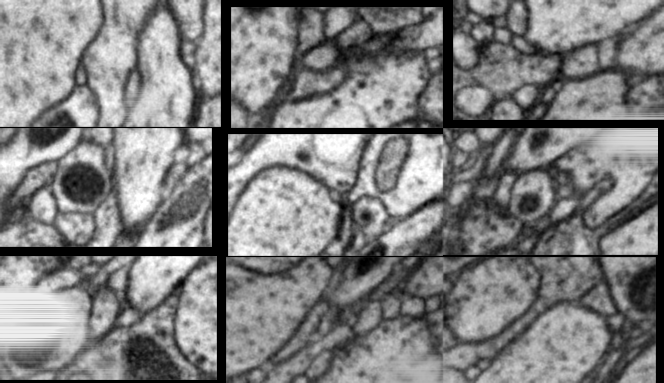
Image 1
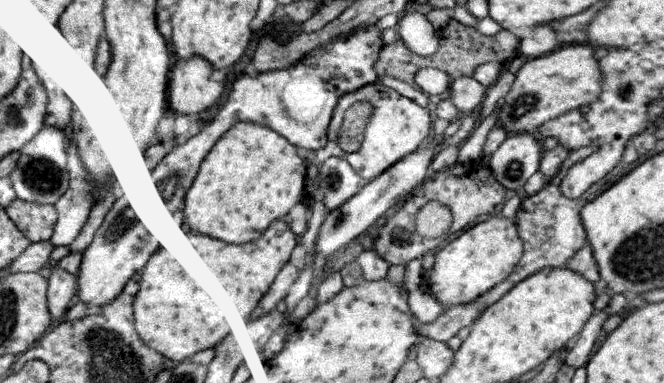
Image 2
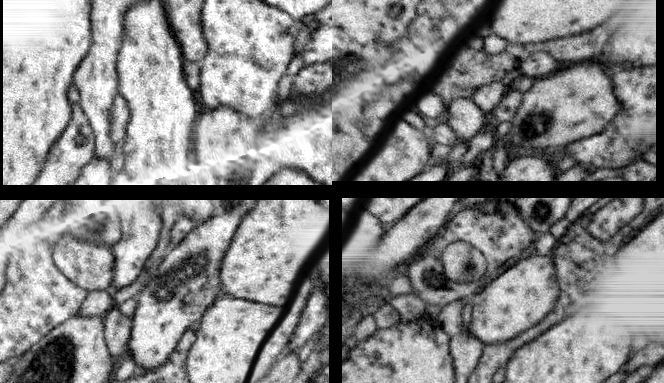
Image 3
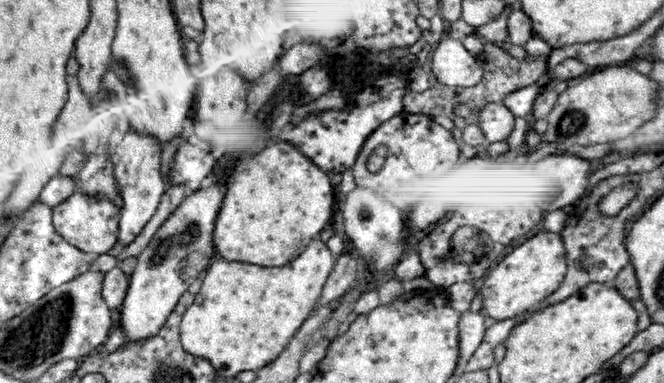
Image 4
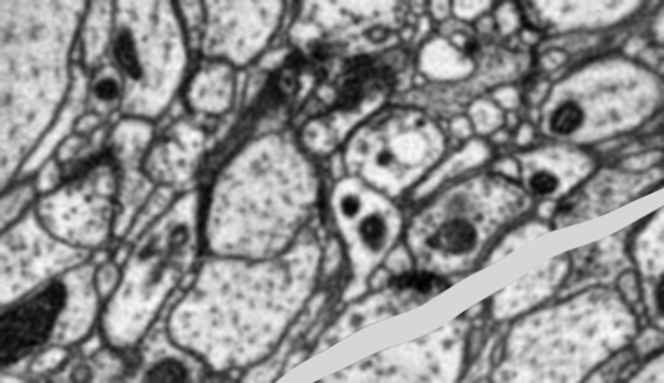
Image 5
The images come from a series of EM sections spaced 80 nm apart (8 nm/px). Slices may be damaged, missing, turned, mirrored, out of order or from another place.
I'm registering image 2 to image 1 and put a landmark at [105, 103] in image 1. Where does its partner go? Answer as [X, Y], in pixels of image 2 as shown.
[53, 90]

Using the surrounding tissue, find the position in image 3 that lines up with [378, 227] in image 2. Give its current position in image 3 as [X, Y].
[407, 270]

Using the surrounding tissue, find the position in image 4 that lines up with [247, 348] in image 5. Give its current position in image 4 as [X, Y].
[256, 352]

